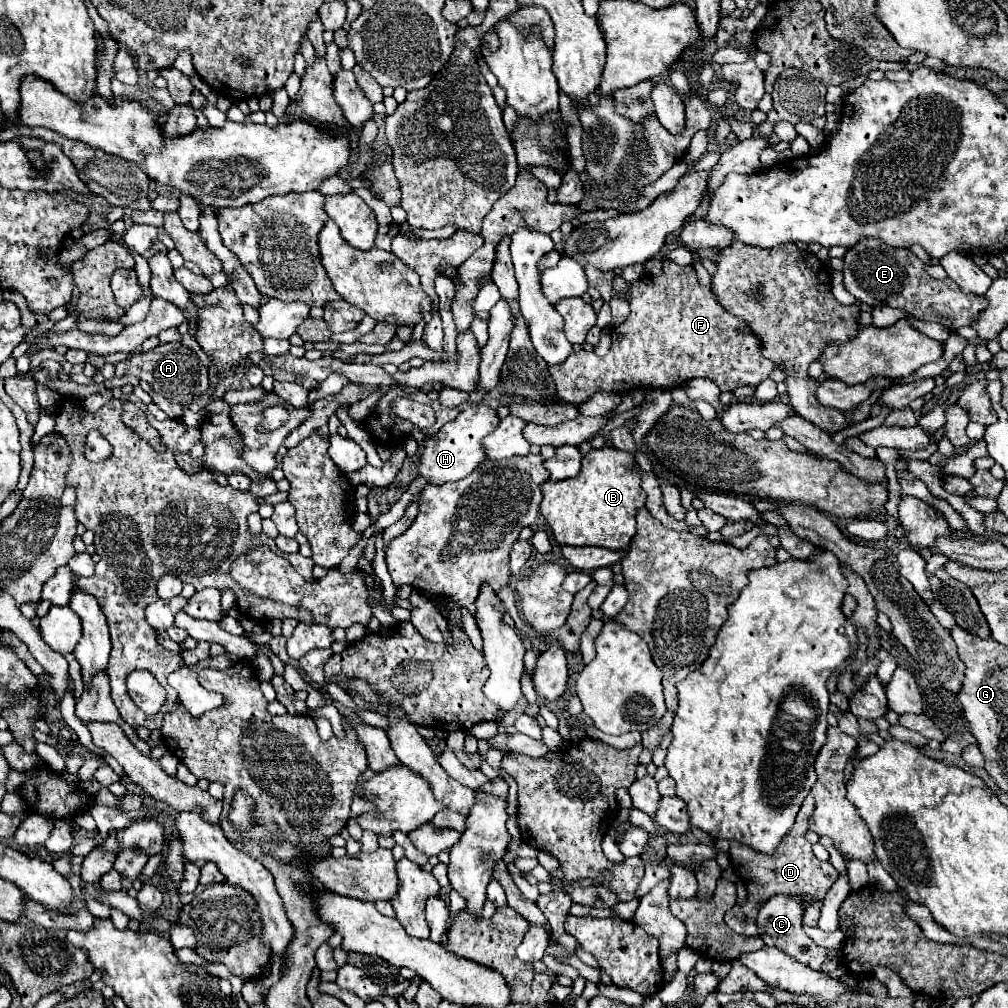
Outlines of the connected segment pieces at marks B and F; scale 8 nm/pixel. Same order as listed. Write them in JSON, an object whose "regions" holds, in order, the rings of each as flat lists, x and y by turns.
{"regions":[[[604,447,598,451,590,451,588,455,582,457,582,469,574,479,556,481,556,483,546,481,542,485,544,499,540,511,548,523,552,537,560,545,578,545,578,547,590,545,590,547,602,547,612,551,626,551,632,537,636,535,636,521,634,521,636,511,646,505,646,493,640,487,640,475,632,471,632,465,634,465,632,453]],[[664,261,664,273,660,277,644,275,638,281,630,283,628,293,630,315,628,319,612,329,612,347,606,357,596,357,594,353,572,353,562,365,550,367,550,373,556,381,558,397,566,403,578,405,588,401,598,391,628,391,642,387,664,387,676,389,686,381,696,377,712,379,720,391,734,391,742,385,758,385,762,379,770,375,774,369,770,361,766,361,758,349,758,339,738,321,738,317,728,317,728,313,714,301,712,289,702,289,696,279,696,271,692,265,680,267,672,261]]]}

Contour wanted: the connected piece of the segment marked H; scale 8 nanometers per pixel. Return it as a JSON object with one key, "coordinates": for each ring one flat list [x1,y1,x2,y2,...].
{"coordinates":[[470,405,466,407,454,421,446,423,436,435,426,437,420,449,420,463,418,463,418,477,430,481,430,485,442,485,448,481,460,481,470,475,486,457,482,457,480,441,488,433,494,431,498,425,498,415,492,407,486,405]]}

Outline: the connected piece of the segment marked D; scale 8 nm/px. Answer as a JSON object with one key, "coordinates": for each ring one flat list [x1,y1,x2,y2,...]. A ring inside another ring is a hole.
{"coordinates":[[808,795,806,801,802,803,802,809,796,817,794,827,790,829,790,833,784,837,782,845,778,845,778,849,774,851,774,857,762,857,762,853,754,853,754,849,746,849,746,845,736,845,730,843,730,861,734,871,740,875,740,879,744,881,746,889,748,889,748,901,744,905,734,905,724,921,726,925,746,937,754,937,756,935,756,915,760,909,760,901,770,899,772,895,784,893,784,895,812,895,814,903,808,905,806,913,804,913,804,925,816,927,818,925,818,917,820,917,820,907,822,907,822,899,828,893,828,889,832,887,832,883,838,877,838,871,828,863,828,861,820,861,814,857,812,853,812,845,806,841,806,833,808,833,808,817,814,811,814,797]]}

